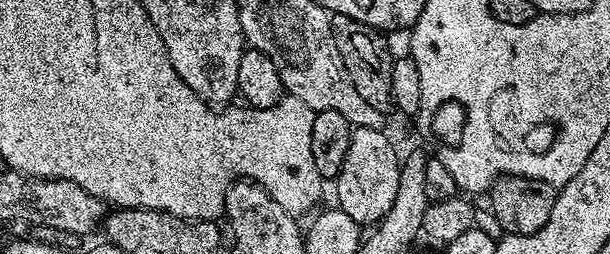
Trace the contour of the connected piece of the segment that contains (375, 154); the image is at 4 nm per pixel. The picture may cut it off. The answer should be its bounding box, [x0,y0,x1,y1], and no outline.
[334,127,400,224]

